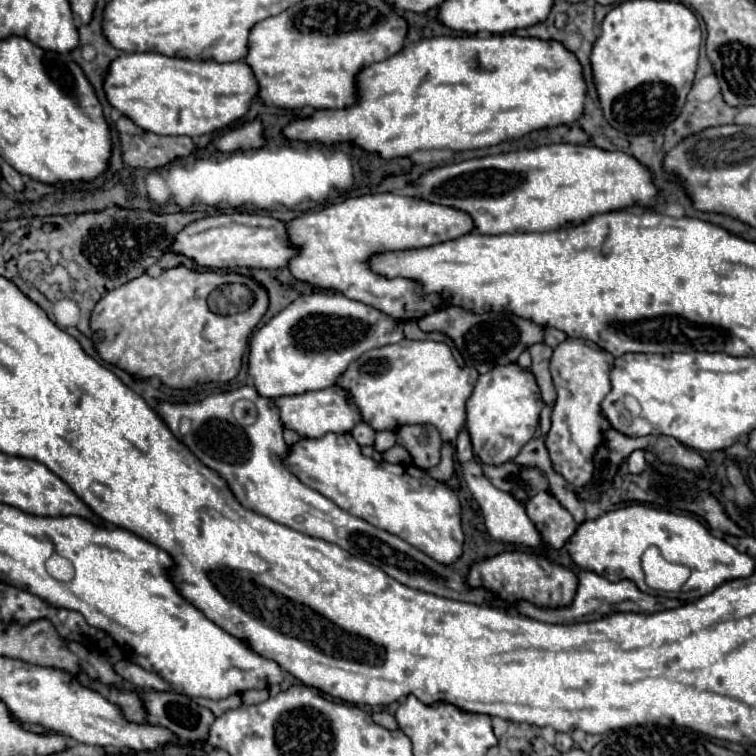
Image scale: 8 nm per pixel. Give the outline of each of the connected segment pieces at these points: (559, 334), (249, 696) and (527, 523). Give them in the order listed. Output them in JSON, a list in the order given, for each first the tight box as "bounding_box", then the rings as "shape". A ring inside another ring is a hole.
[{"bounding_box":[544,327,568,347],"shape":[[[546,327],[544,331],[546,331],[546,339],[544,339],[544,343],[546,343],[546,345],[550,345],[550,347],[556,347],[556,345],[560,345],[562,341],[566,341],[566,339],[568,339],[568,335],[566,335],[564,331],[560,331],[560,329]]]},{"bounding_box":[240,691,268,705],"shape":[[[246,691],[240,697],[242,697],[242,705],[256,705],[268,697],[268,691]]]},{"bounding_box":[456,431,544,551],"shape":[[[460,431],[460,437],[456,441],[456,457],[458,457],[458,463],[460,463],[460,471],[462,471],[462,479],[466,481],[468,489],[472,491],[472,497],[476,499],[476,503],[480,505],[482,509],[482,515],[484,515],[484,523],[486,523],[486,529],[488,533],[500,541],[500,543],[514,543],[514,545],[524,545],[524,547],[530,547],[534,551],[542,551],[544,547],[544,541],[540,537],[540,531],[534,527],[534,523],[528,519],[524,507],[510,495],[510,493],[504,493],[500,489],[496,489],[482,473],[480,465],[472,461],[472,447],[470,447],[470,439],[468,439],[468,433],[466,431]]]}]

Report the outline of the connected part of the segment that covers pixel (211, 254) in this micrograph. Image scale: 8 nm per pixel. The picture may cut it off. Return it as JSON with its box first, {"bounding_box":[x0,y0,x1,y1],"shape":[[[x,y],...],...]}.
{"bounding_box":[176,213,298,269],"shape":[[[230,213],[204,217],[194,221],[176,237],[176,253],[192,257],[198,265],[208,269],[236,269],[236,267],[258,267],[258,269],[282,269],[298,253],[288,239],[286,223],[268,215],[256,213]]]}

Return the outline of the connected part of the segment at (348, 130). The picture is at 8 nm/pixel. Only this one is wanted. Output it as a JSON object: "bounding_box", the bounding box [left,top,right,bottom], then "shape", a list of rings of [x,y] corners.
{"bounding_box":[284,33,586,159],"shape":[[[513,33],[494,34],[492,36],[482,37],[476,35],[469,36],[440,36],[432,37],[432,39],[424,39],[418,41],[414,45],[408,45],[406,49],[402,49],[400,53],[392,55],[386,61],[374,63],[366,69],[362,69],[360,77],[358,77],[358,103],[348,107],[348,109],[334,109],[334,111],[316,111],[312,117],[294,121],[290,125],[284,127],[284,135],[288,139],[298,139],[298,141],[318,141],[318,143],[338,143],[338,141],[354,141],[356,145],[360,145],[364,151],[368,153],[378,153],[384,159],[394,159],[394,157],[408,157],[412,155],[416,149],[418,151],[430,151],[430,149],[454,149],[454,151],[464,151],[464,149],[480,149],[480,147],[492,147],[498,145],[502,141],[510,141],[510,139],[520,139],[530,131],[538,131],[538,129],[546,129],[546,127],[558,127],[558,125],[570,125],[574,121],[578,121],[584,115],[584,99],[586,99],[586,81],[584,81],[584,73],[582,73],[582,65],[578,61],[578,57],[568,51],[560,41],[544,41],[544,39],[536,39],[536,37],[518,37]]]}

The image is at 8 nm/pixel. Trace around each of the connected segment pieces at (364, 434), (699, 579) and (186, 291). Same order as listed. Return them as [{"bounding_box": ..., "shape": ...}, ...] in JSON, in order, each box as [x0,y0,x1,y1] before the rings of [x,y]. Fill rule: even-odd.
[{"bounding_box":[350,421,376,445],"shape":[[[360,421],[350,433],[356,437],[356,441],[360,441],[360,445],[372,445],[374,443],[374,435],[376,435],[376,431],[364,421]]]},{"bounding_box":[564,505,754,601],"shape":[[[626,505],[622,509],[608,511],[594,521],[586,519],[576,527],[574,535],[564,547],[578,567],[594,571],[596,575],[608,581],[630,579],[638,585],[640,591],[646,591],[644,573],[640,569],[640,557],[650,545],[658,547],[666,559],[682,563],[690,569],[690,577],[678,593],[678,599],[682,601],[694,601],[698,597],[712,593],[726,581],[750,577],[754,573],[752,557],[736,551],[726,541],[714,537],[698,519],[690,515],[676,515],[668,511],[650,509],[644,505]]]},{"bounding_box":[90,265,268,389],"shape":[[[178,265],[174,269],[164,269],[160,277],[150,277],[148,273],[124,283],[120,289],[114,289],[112,293],[104,295],[98,303],[96,309],[92,311],[90,325],[92,329],[102,329],[104,339],[96,345],[98,355],[108,361],[118,365],[120,369],[132,373],[136,379],[146,379],[146,377],[160,377],[164,385],[174,387],[174,389],[184,389],[192,387],[198,383],[206,381],[230,381],[238,375],[242,367],[242,357],[248,347],[248,339],[262,319],[262,315],[268,309],[268,295],[262,285],[254,283],[254,279],[244,277],[240,273],[220,273],[220,271],[192,271],[186,269],[184,265]],[[222,283],[246,283],[250,285],[256,301],[254,305],[238,315],[224,317],[216,315],[208,309],[208,295]]]}]

